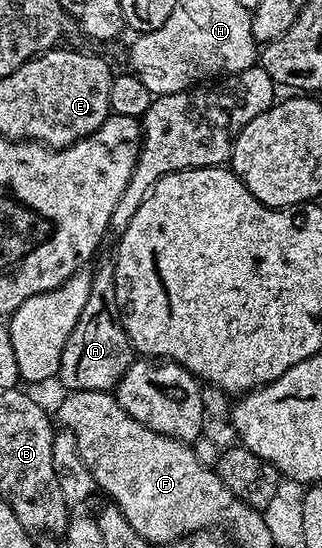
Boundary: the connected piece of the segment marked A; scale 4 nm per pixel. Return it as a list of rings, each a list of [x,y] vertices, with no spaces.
[[[107,260],[99,267],[94,267],[89,300],[77,320],[77,328],[73,328],[73,336],[65,340],[65,348],[61,352],[61,364],[57,378],[58,381],[63,381],[64,391],[114,391],[121,376],[131,367],[132,362],[136,361],[136,351],[121,325],[116,292],[114,261]]]

